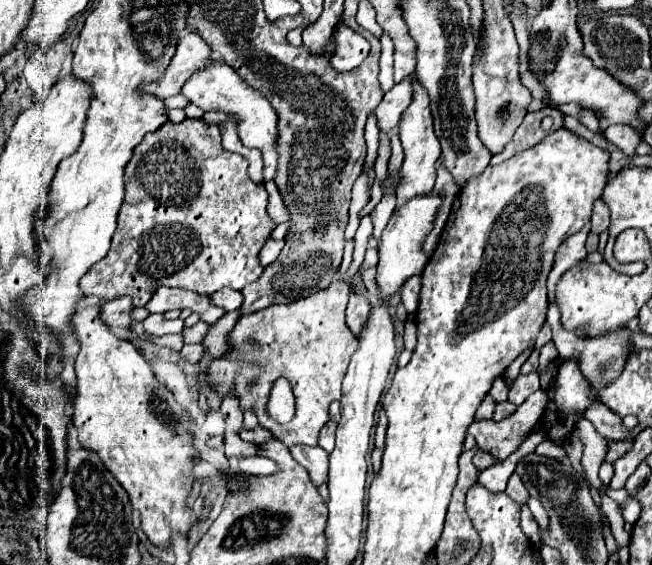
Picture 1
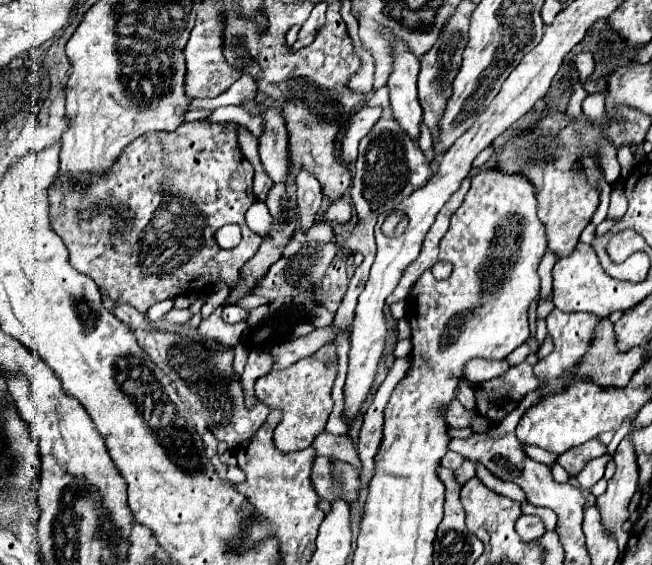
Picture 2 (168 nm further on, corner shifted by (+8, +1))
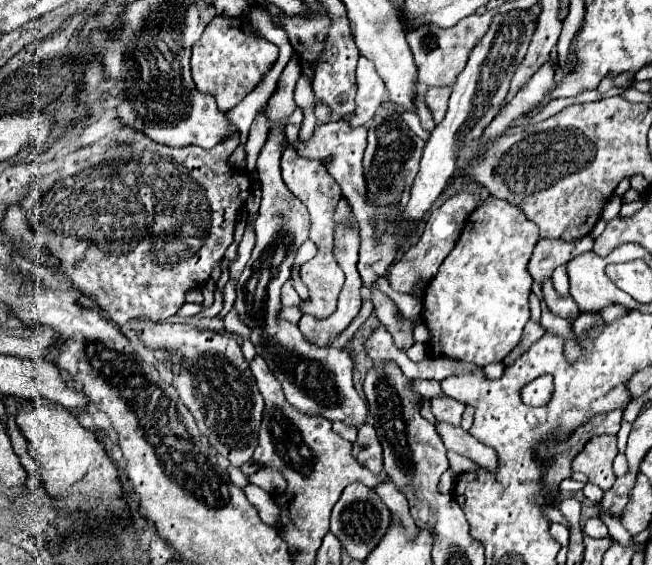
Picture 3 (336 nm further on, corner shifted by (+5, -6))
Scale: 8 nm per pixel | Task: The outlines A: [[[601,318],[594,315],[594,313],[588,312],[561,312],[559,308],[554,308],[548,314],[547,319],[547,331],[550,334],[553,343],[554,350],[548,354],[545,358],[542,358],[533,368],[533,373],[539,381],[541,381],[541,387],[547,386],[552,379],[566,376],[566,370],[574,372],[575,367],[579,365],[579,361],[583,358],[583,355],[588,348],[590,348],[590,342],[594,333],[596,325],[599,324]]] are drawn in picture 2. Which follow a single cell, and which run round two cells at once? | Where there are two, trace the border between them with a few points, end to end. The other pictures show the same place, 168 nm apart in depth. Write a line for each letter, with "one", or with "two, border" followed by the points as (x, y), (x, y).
A: one

